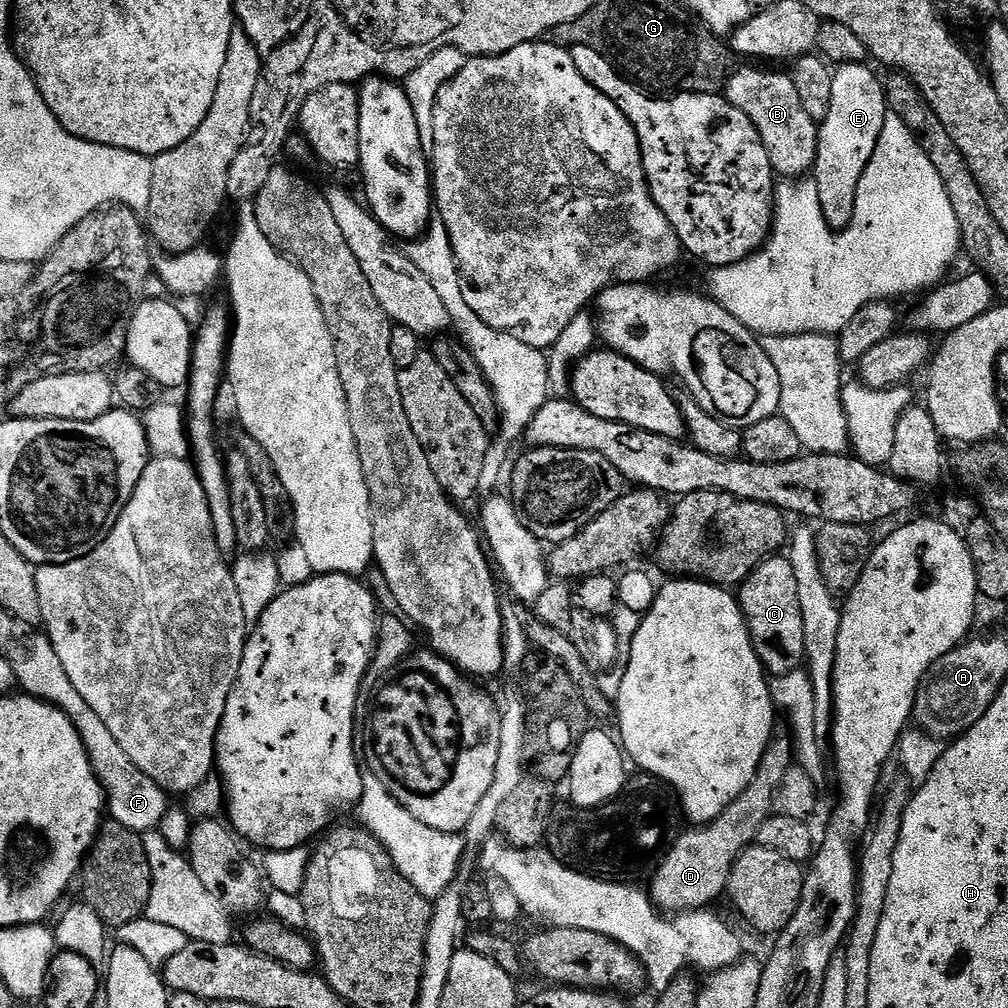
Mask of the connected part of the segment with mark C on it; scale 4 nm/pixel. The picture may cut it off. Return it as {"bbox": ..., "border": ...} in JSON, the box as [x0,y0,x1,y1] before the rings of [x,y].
{"bbox":[738,554,805,678],"border":[[[773,554],[763,560],[738,588],[740,609],[748,624],[754,650],[765,666],[767,675],[775,678],[801,671],[805,663],[802,642],[802,610],[798,606],[798,586],[794,582],[794,566],[787,555]]]}

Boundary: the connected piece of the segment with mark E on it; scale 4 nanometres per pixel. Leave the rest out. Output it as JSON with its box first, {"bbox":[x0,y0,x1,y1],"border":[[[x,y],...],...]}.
{"bbox":[810,63,890,230],"border":[[[867,63],[845,64],[833,71],[830,110],[818,124],[818,154],[810,176],[818,186],[822,218],[826,218],[833,230],[847,228],[854,218],[854,202],[858,202],[858,182],[862,182],[862,174],[866,174],[870,158],[874,158],[882,126],[890,115],[881,77],[876,77],[868,67]]]}

